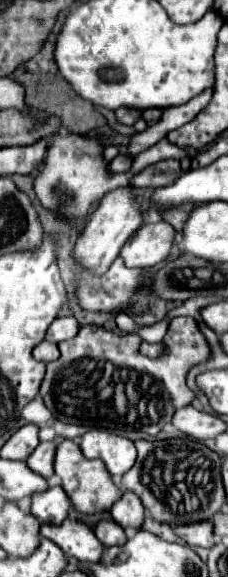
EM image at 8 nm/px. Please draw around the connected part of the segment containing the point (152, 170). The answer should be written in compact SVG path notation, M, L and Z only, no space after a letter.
M165 159L159 161L147 169L143 169L139 175L133 177L133 187L165 187L171 185L181 175L181 167L177 159Z

